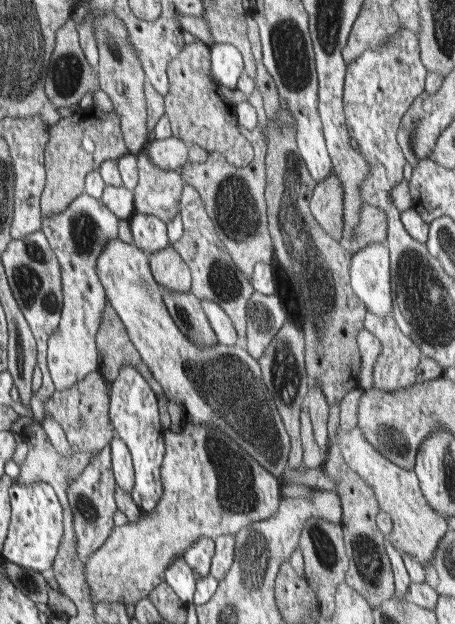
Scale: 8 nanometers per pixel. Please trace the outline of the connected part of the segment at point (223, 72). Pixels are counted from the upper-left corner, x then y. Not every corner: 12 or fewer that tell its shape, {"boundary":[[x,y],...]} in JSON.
{"boundary":[[232,44],[210,47],[219,86],[236,89],[244,58]]}

